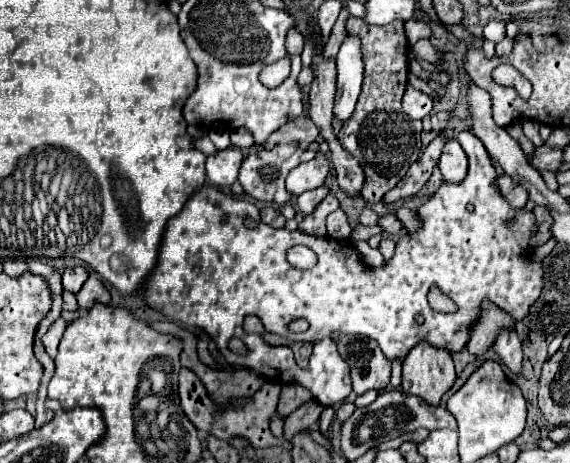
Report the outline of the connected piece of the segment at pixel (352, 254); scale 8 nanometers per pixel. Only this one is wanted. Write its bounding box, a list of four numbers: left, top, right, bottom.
[140,131,544,407]

